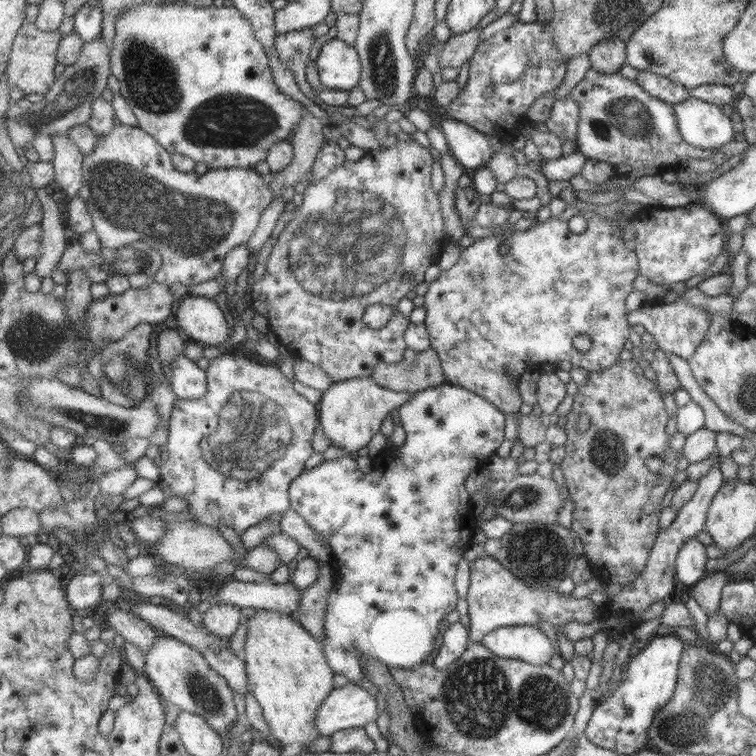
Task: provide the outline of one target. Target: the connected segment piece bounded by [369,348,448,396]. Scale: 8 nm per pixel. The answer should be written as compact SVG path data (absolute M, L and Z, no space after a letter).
M429 348L416 352L412 363L378 363L369 378L386 390L405 393L409 396L421 390L447 383L435 350Z

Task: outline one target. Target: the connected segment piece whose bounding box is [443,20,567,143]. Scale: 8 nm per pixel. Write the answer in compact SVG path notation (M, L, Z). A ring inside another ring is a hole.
M515 21L509 27L494 32L490 38L483 40L468 60L468 76L464 87L458 90L456 99L443 107L443 112L455 120L466 122L486 135L495 134L501 143L511 143L520 123L526 124L527 109L540 97L563 82L567 72L564 56L557 51L553 40L552 30L547 22Z

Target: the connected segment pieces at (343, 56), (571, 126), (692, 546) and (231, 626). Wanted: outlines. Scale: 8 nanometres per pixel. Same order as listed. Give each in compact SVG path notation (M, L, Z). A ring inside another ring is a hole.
M336 37L324 43L315 60L322 84L329 89L348 91L359 85L363 67L357 48Z
M570 97L555 99L550 108L550 115L544 123L549 132L556 134L562 142L576 139L578 106Z
M697 539L686 540L676 556L676 579L683 584L694 585L705 575L705 562L705 545Z
M213 603L202 616L210 633L227 640L237 632L239 622L244 619L241 616L241 607L231 603Z

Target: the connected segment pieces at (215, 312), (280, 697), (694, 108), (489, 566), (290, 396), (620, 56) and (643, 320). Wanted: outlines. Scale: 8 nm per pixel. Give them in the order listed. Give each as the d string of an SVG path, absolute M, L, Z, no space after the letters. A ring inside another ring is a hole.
M186 297L177 310L176 320L184 335L205 346L218 347L229 338L230 320L213 299Z
M260 610L248 618L248 631L245 643L245 659L250 678L250 688L264 710L265 719L271 726L272 734L283 747L299 744L304 750L322 736L315 724L317 713L323 701L334 692L335 671L329 664L326 650L321 641L309 634L309 631L297 617L276 610Z
M690 96L672 105L681 138L700 149L715 149L733 140L732 120L719 105Z
M484 555L469 565L469 586L466 594L469 618L468 640L479 643L485 634L502 626L536 626L539 620L551 626L562 626L570 620L589 624L599 614L599 606L589 596L574 598L557 595L555 588L533 588L513 576L500 562Z
M229 351L221 355L221 357L209 361L209 365L206 368L209 387L207 397L195 401L178 399L174 404L174 411L170 418L168 444L166 445L169 457L161 463L161 482L169 487L173 496L187 500L188 507L186 510L193 515L193 521L205 524L205 526L211 526L215 530L220 530L220 524L225 524L235 529L235 532L240 535L248 528L251 528L251 526L268 520L272 514L277 514L277 512L284 514L291 509L291 483L305 470L307 460L315 454L313 436L315 436L315 430L317 430L317 424L320 421L320 407L299 394L295 390L293 380L287 378L279 367L275 362L265 364L265 362L259 362L258 358L253 360L253 358L245 356L245 354Z
M607 38L591 46L587 53L591 68L603 74L617 73L625 63L626 44L619 38Z
M673 300L669 304L645 302L637 310L626 316L629 327L641 325L647 334L655 340L658 349L666 355L675 354L685 360L691 358L697 346L701 344L707 327L709 327L709 313L703 308L689 306L687 300Z

